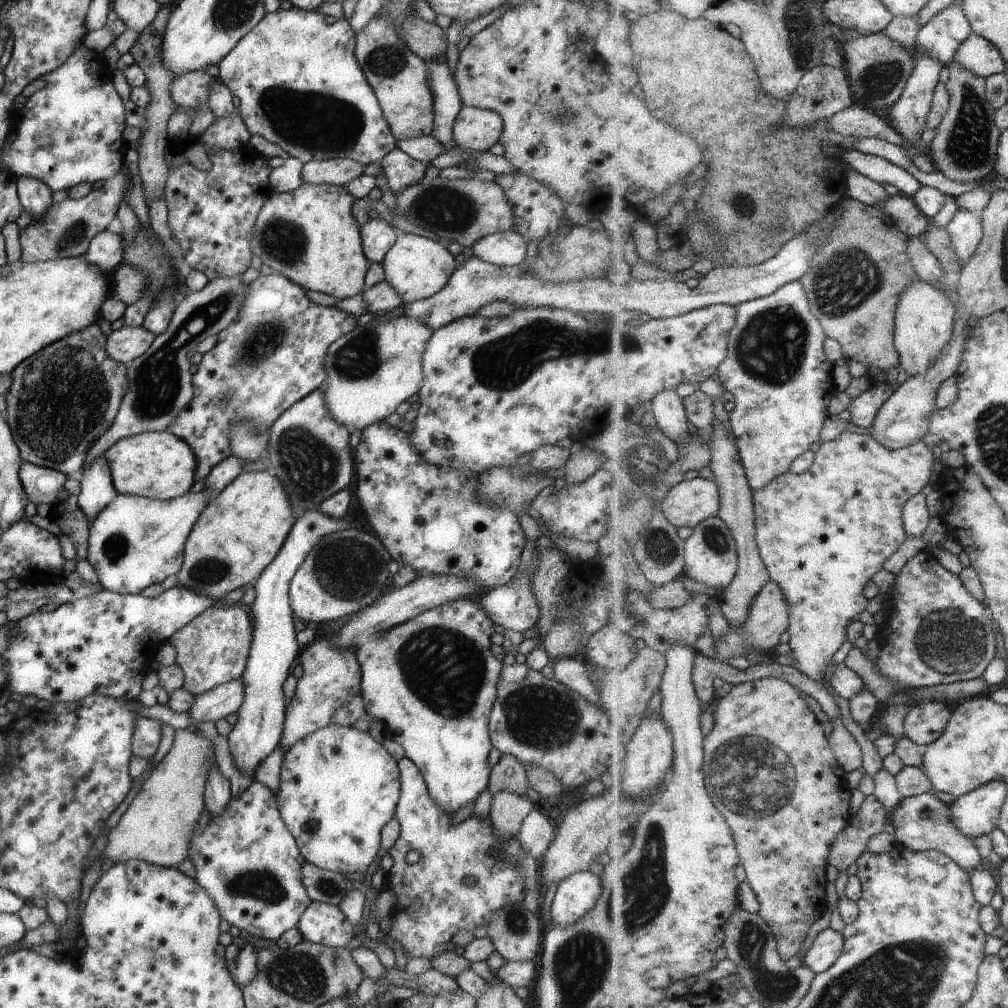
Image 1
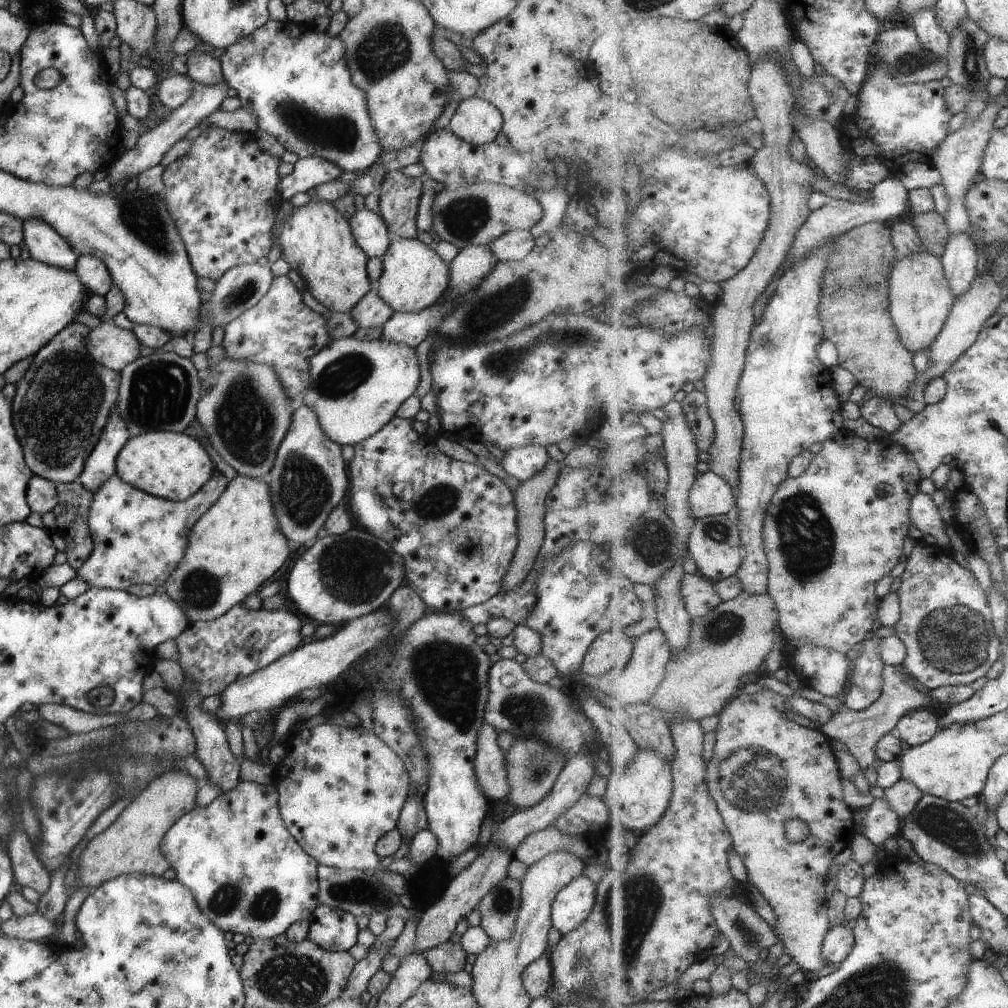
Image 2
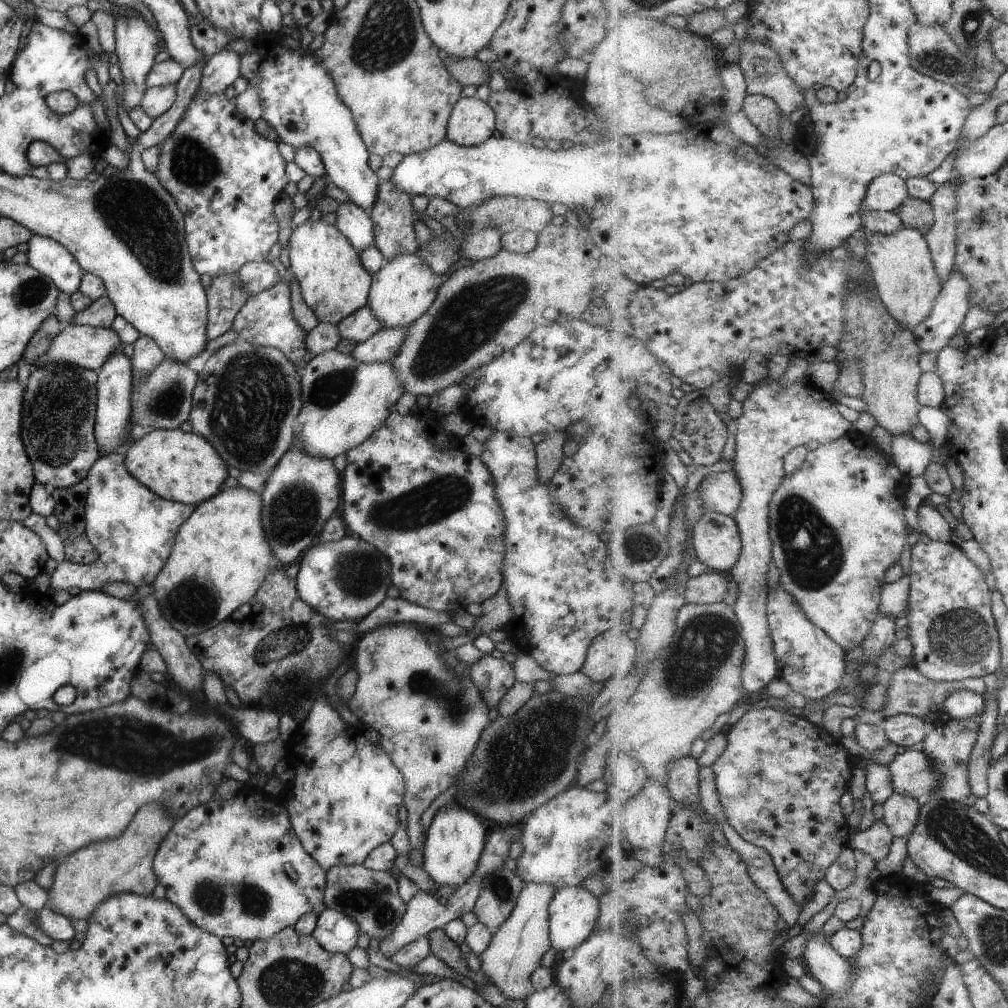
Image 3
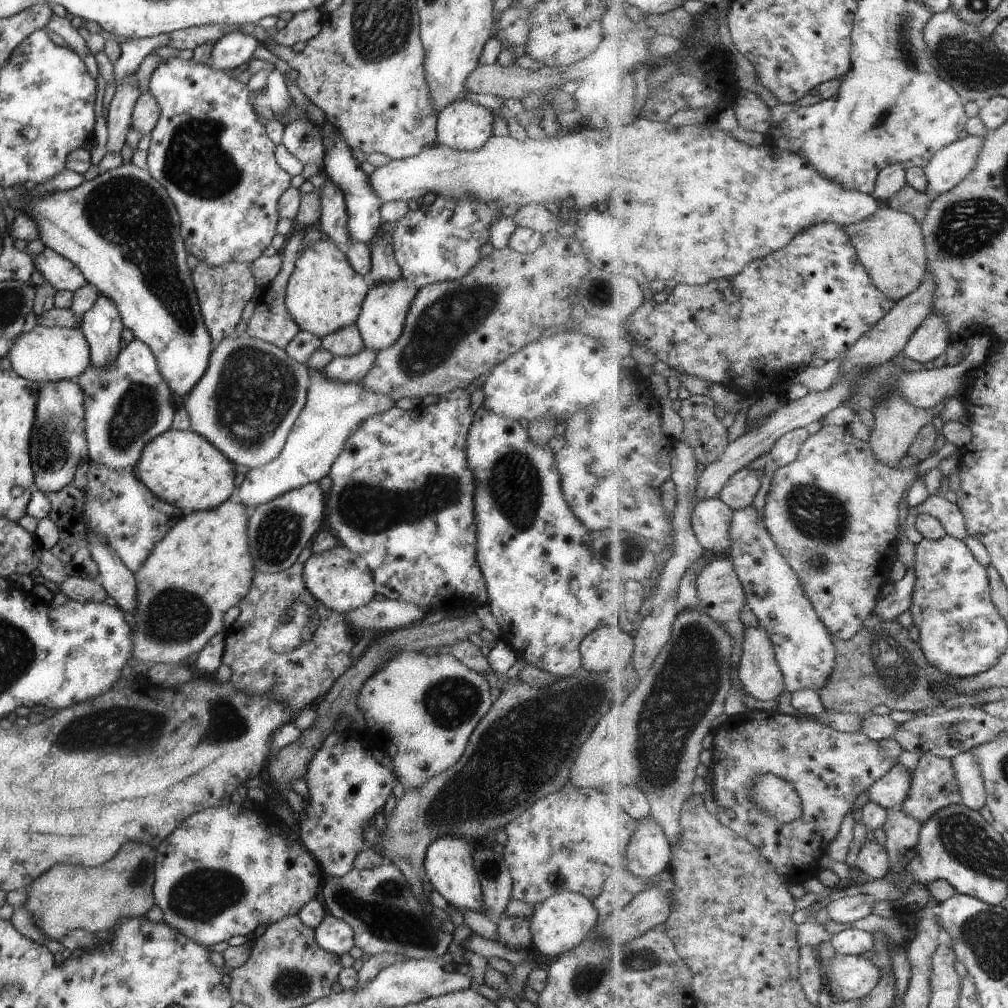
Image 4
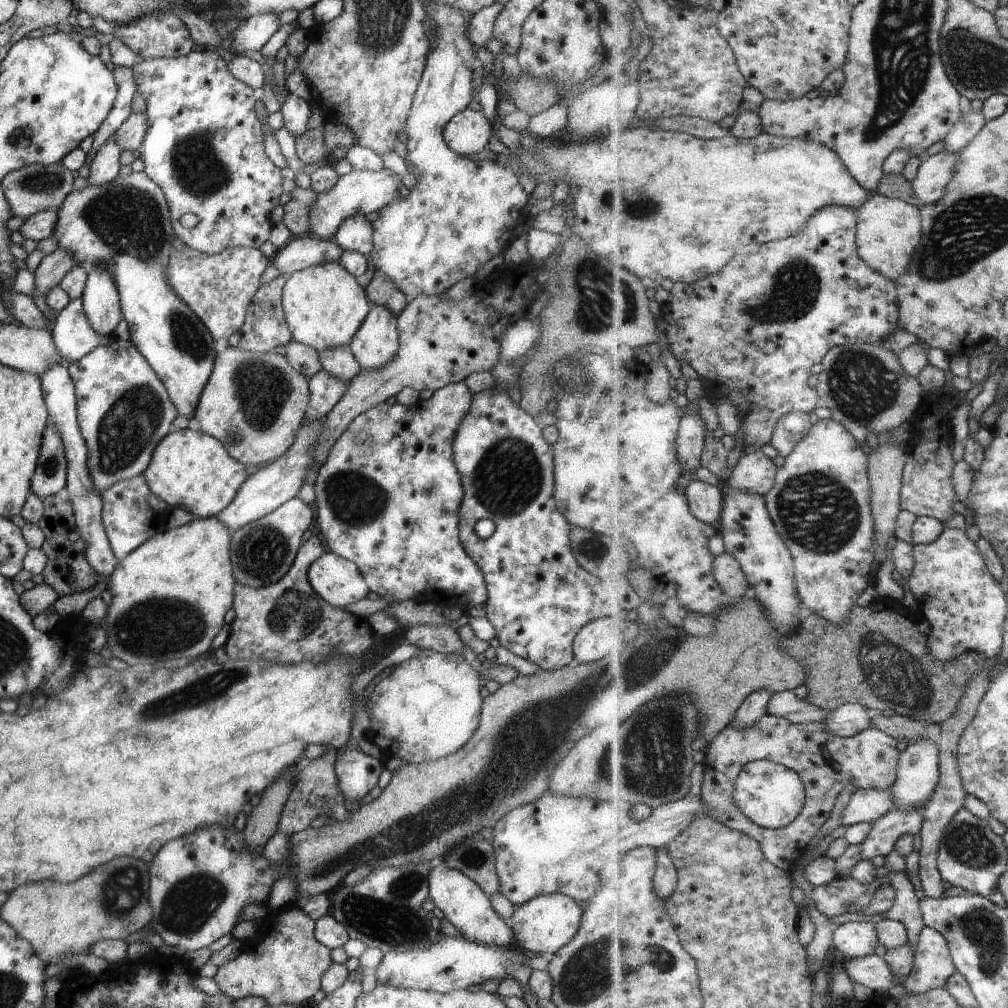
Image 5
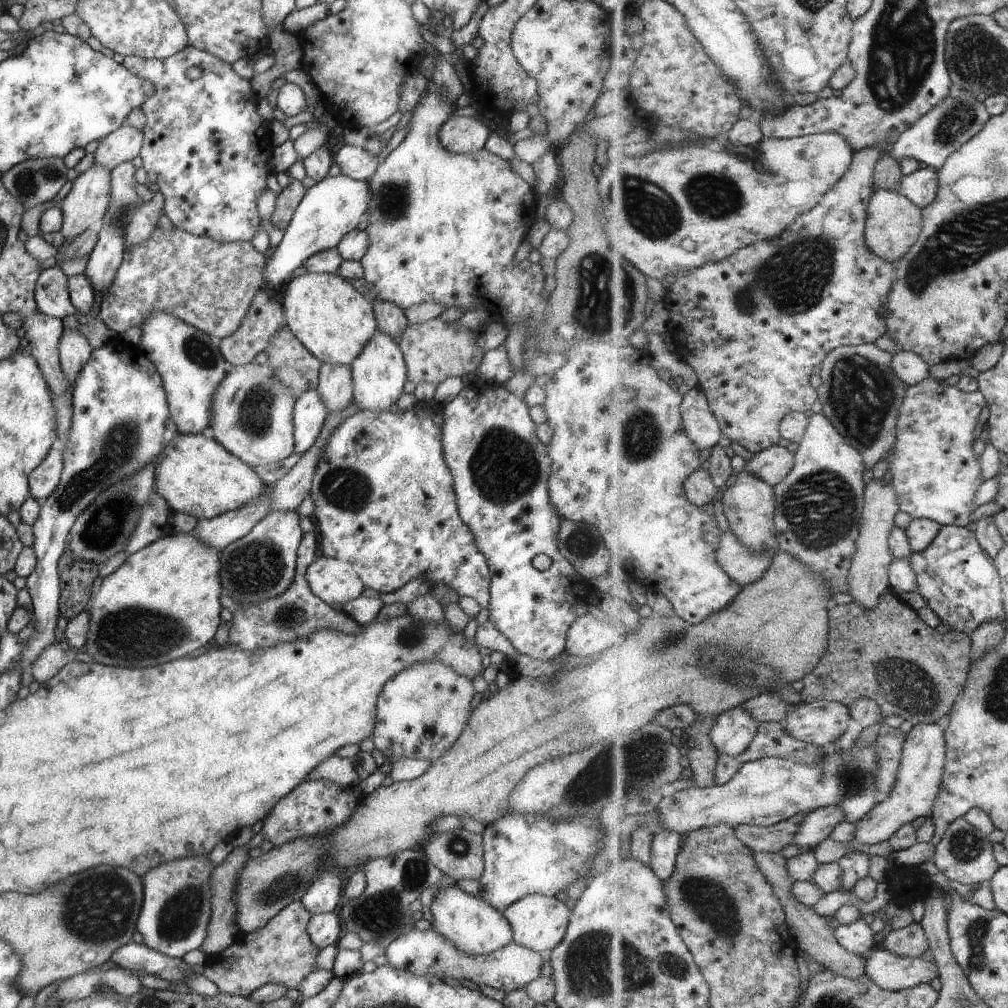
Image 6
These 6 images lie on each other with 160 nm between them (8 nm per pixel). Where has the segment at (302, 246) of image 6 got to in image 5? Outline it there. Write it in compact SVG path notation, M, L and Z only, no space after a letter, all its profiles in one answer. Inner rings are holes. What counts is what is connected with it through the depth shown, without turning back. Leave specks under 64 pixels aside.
M385 167L376 171L351 169L349 173L340 176L329 190L316 194L307 214L307 221L310 224L307 235L324 239L331 238L337 225L345 217L353 216L355 213L365 215L379 210L395 199L398 193L397 185L400 183L401 178Z

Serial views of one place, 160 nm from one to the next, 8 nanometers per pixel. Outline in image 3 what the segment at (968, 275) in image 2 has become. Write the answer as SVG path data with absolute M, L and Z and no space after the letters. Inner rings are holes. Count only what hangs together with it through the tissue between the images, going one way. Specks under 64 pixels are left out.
M957 269L942 284L942 294L935 302L931 317L914 332L921 351L939 352L948 347L950 339L965 322L969 312L972 288Z

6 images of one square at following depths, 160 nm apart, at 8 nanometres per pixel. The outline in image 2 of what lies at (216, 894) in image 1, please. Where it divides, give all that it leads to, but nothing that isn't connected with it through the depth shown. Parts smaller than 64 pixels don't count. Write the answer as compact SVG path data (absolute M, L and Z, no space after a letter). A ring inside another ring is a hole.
M239 782L228 792L219 794L211 804L193 806L163 834L159 842L159 852L176 873L175 882L191 892L199 912L223 933L271 939L284 934L293 922L307 919L319 904L319 864L303 853L285 829L277 800L273 784Z

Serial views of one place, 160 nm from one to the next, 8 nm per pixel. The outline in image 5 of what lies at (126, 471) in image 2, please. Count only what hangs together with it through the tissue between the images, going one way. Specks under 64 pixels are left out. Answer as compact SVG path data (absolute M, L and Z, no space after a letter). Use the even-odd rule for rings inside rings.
M185 428L169 431L155 445L151 460L142 475L149 490L166 502L169 508L181 507L197 517L215 517L227 503L231 502L238 486L246 479L244 470L243 465L233 460L216 438Z

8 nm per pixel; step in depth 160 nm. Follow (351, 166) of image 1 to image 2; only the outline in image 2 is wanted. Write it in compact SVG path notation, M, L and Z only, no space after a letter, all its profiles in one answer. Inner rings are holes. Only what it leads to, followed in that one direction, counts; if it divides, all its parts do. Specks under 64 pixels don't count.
M297 158L293 171L281 177L277 186L281 201L289 201L297 193L306 193L313 186L336 180L341 170L331 162L321 158Z

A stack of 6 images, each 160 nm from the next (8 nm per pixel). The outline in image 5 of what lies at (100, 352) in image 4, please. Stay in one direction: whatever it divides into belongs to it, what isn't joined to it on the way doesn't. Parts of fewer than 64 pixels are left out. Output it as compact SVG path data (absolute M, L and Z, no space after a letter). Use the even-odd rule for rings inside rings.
M92 266L80 297L90 327L97 334L110 336L122 319L119 295L110 271L101 266Z

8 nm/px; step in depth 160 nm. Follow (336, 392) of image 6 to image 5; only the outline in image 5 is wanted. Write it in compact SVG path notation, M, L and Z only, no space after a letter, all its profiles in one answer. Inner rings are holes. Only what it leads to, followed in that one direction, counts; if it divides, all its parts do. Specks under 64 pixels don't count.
M348 344L320 350L318 359L327 374L345 384L348 384L361 369Z

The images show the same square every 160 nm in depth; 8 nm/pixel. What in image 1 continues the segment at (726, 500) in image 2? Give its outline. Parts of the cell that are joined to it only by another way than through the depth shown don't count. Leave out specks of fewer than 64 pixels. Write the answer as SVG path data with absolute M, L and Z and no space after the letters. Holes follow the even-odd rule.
M697 477L683 480L671 488L658 514L676 528L693 529L709 518L718 517L721 505L718 484L713 479Z

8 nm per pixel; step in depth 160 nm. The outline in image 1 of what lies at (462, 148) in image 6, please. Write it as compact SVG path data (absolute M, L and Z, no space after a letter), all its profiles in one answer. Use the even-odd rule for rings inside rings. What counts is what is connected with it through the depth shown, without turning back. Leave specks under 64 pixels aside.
M461 106L453 120L453 143L467 151L485 152L499 141L501 118L491 110Z

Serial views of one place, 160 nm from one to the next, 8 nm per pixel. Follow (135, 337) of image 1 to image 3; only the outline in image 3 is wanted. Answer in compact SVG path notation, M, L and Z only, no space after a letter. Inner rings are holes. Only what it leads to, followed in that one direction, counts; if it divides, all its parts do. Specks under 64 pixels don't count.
M67 325L61 327L47 351L31 368L46 363L74 365L97 371L120 346L118 335L110 328Z

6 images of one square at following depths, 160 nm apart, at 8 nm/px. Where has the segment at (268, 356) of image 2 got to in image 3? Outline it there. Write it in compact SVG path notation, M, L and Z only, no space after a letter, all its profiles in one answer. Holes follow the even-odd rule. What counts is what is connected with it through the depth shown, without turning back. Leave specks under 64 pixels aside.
M281 279L265 291L249 295L234 317L230 330L237 333L238 341L279 350L293 365L297 366L298 371L312 358L304 346L306 333L296 324L291 313L290 289Z

